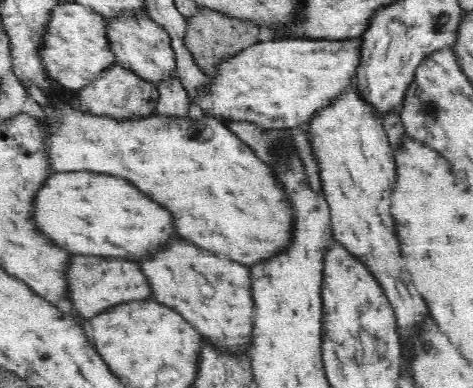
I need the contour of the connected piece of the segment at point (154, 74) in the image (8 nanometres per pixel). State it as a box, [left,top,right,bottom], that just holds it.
[106,17,178,87]

